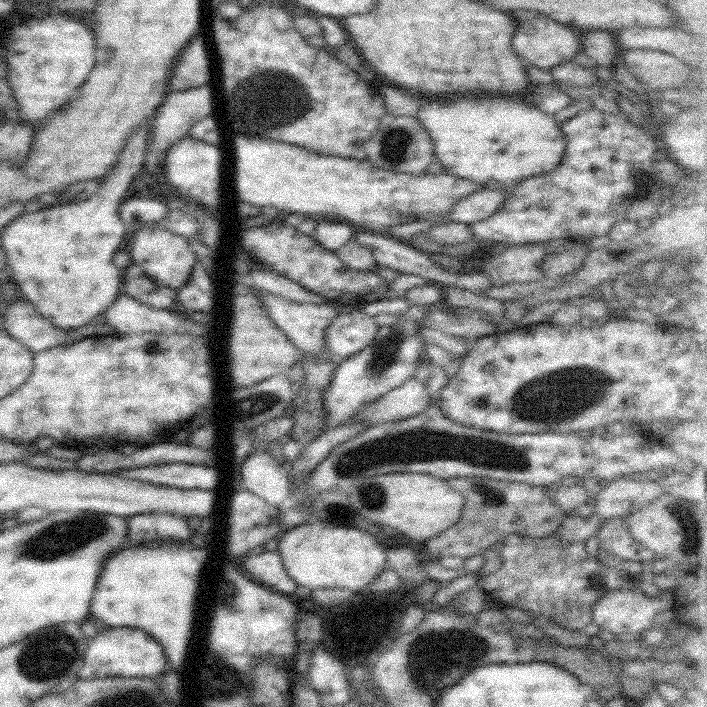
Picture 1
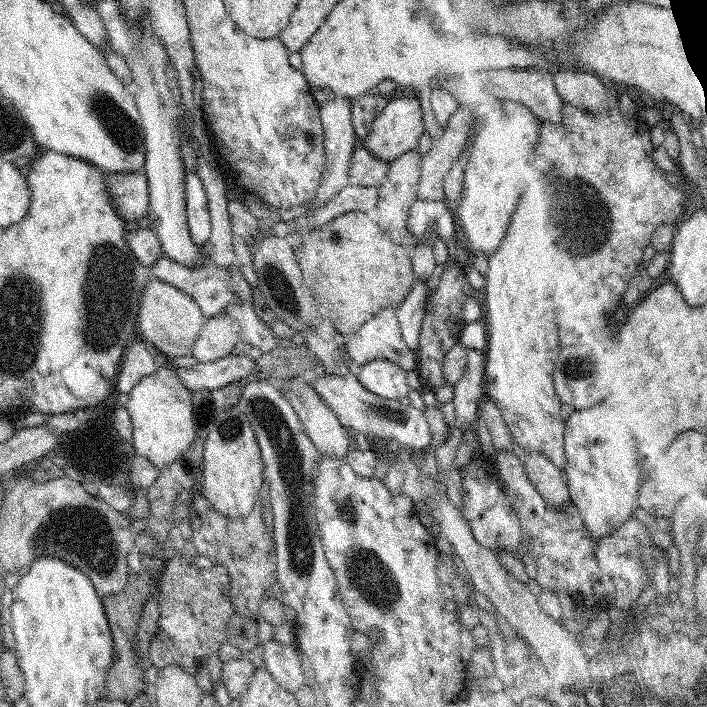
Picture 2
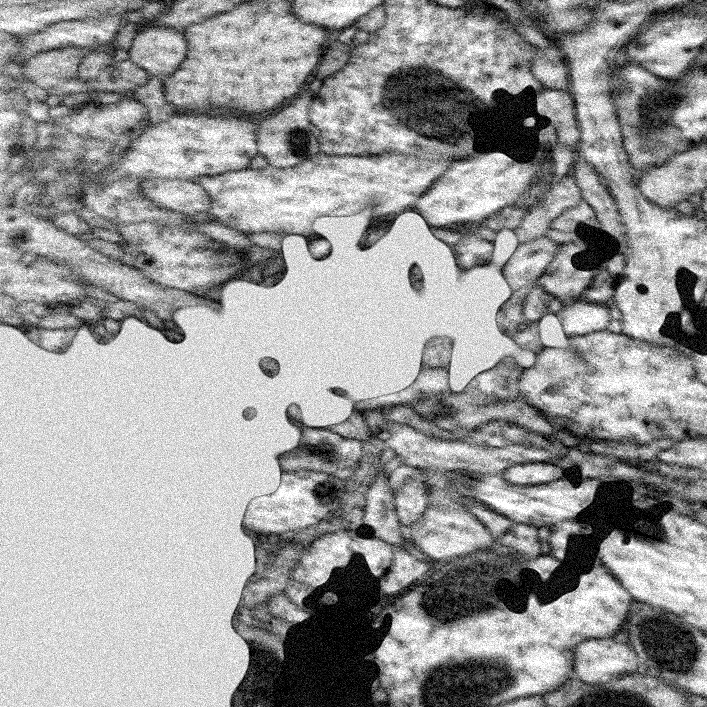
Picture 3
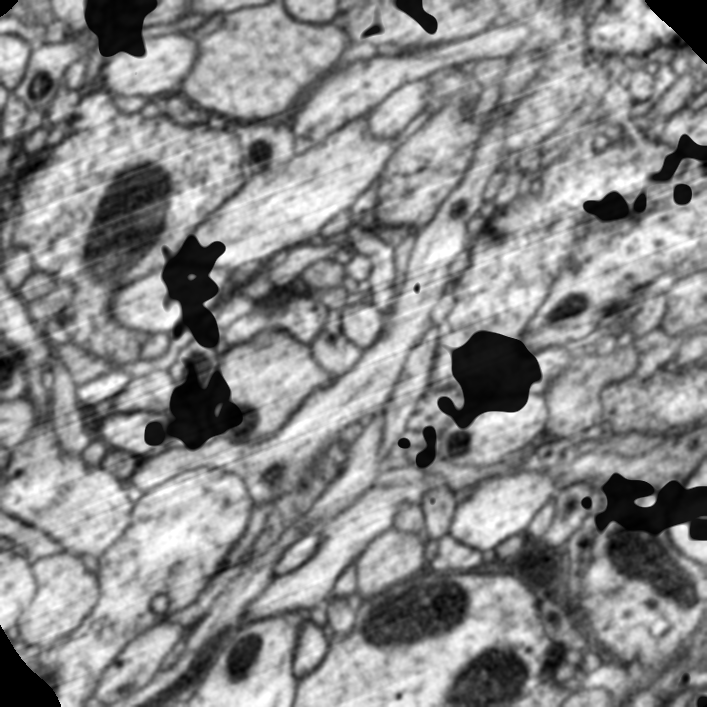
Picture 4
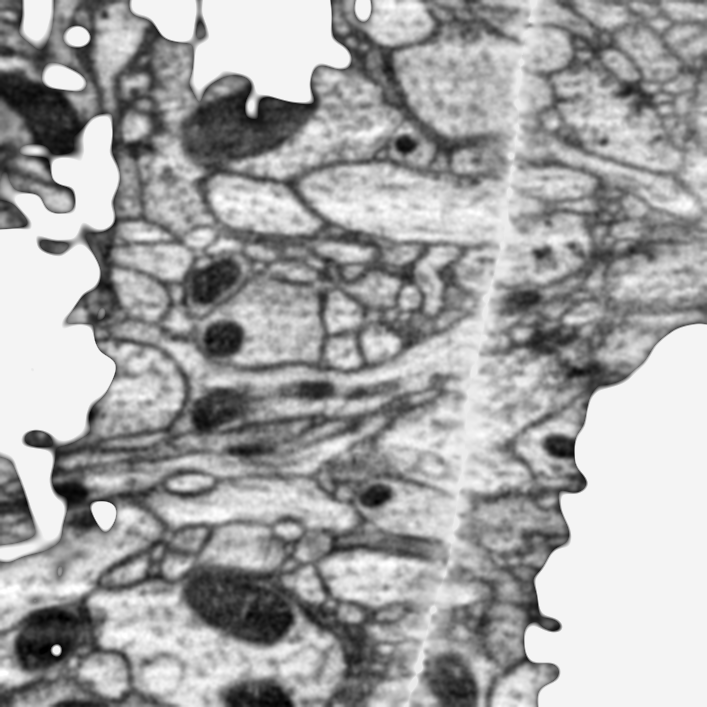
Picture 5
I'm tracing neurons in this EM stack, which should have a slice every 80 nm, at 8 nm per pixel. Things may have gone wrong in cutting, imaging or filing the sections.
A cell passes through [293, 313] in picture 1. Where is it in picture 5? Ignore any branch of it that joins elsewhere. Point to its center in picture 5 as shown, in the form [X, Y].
[340, 352]

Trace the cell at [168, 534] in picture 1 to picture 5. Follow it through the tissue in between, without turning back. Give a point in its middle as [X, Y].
[135, 570]

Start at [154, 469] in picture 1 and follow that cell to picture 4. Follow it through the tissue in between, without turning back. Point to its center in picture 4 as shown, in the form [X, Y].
[290, 560]

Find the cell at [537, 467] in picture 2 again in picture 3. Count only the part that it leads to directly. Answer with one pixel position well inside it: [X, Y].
[182, 196]

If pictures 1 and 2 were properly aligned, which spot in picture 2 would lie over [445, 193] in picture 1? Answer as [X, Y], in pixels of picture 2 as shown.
[542, 430]

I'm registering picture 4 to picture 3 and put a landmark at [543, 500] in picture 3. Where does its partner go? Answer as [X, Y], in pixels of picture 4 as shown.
[298, 587]

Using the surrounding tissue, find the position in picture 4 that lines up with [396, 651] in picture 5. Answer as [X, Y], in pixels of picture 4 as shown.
[569, 551]

